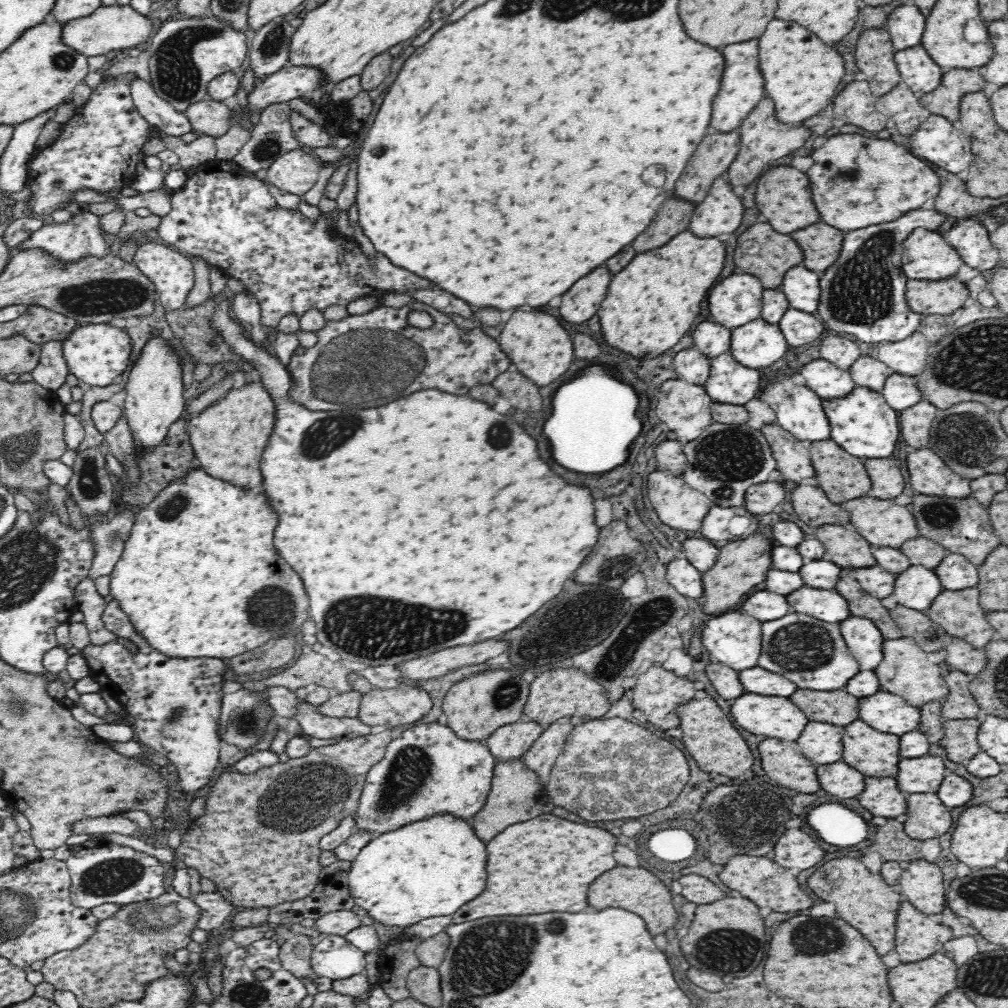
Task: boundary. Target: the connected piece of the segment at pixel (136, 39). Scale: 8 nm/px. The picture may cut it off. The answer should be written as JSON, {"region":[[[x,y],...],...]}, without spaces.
{"region":[[[102,5],[84,18],[74,18],[74,20],[62,23],[60,41],[86,57],[112,56],[117,51],[132,49],[136,44],[142,44],[144,40],[149,40],[148,36],[153,30],[152,23],[153,19],[150,16],[147,18],[146,15],[139,14],[129,5]]]}

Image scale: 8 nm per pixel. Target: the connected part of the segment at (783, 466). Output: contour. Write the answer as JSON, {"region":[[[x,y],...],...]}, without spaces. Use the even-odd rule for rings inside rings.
{"region":[[[768,424],[760,429],[769,442],[777,470],[782,472],[785,480],[800,482],[804,478],[814,478],[807,442],[798,440],[778,424]]]}

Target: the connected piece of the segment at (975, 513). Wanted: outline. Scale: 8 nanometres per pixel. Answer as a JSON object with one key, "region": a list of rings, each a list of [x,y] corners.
{"region":[[[914,494],[908,505],[916,518],[920,536],[930,538],[948,548],[950,552],[960,552],[972,563],[978,566],[986,560],[986,556],[1001,544],[1001,538],[995,534],[987,509],[973,495],[966,498],[950,498],[948,496]]]}

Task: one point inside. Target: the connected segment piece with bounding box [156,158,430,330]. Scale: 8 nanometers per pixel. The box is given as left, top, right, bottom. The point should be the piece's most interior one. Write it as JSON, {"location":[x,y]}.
{"location":[224,214]}

